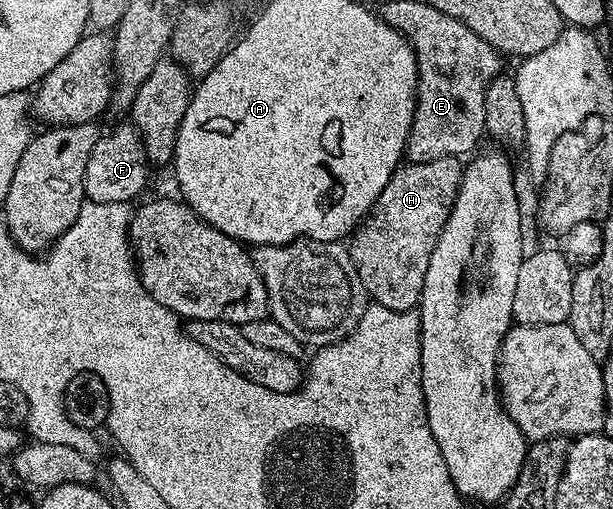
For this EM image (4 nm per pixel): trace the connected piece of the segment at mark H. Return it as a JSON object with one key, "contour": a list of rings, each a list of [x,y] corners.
{"contour":[[[438,157],[421,163],[405,162],[397,167],[390,181],[386,181],[386,189],[378,193],[374,205],[350,236],[354,269],[358,269],[358,277],[371,302],[386,305],[386,309],[395,311],[411,311],[419,304],[422,281],[426,281],[426,269],[430,265],[430,253],[434,253],[434,245],[452,212],[461,174],[459,158]]]}

